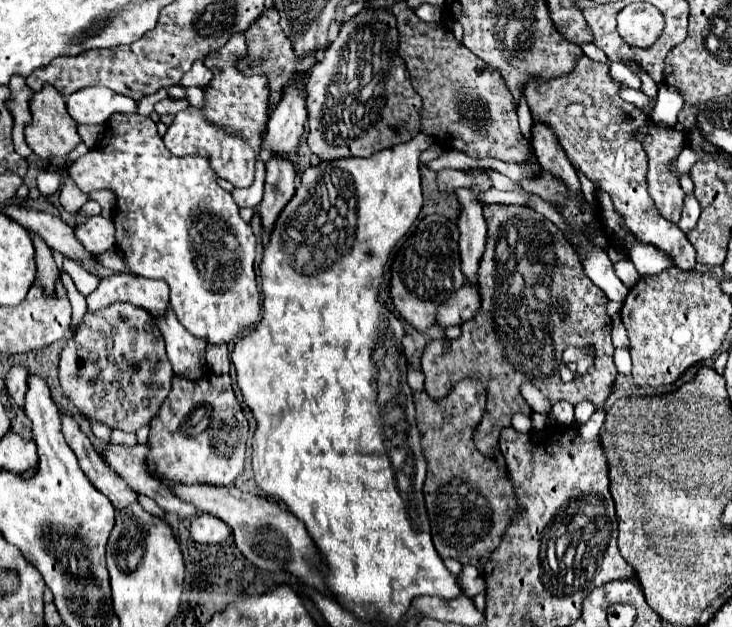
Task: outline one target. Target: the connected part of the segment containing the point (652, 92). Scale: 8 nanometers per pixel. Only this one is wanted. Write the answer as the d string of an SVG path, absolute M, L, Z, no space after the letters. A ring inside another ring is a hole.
M627 65L633 73L637 73L639 77L641 77L641 91L651 99L651 101L655 101L657 99L657 87L655 87L655 81L649 77L649 75L645 75L645 71L637 71L635 69L635 65Z

